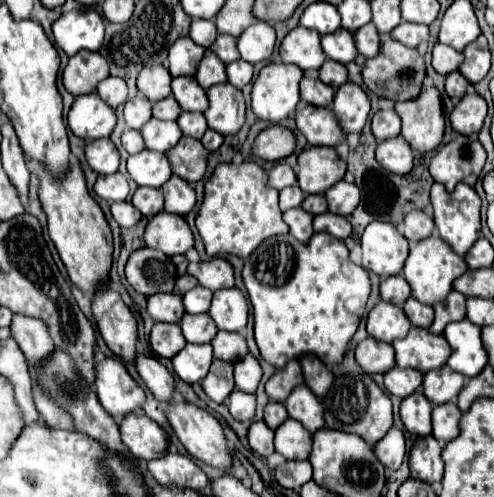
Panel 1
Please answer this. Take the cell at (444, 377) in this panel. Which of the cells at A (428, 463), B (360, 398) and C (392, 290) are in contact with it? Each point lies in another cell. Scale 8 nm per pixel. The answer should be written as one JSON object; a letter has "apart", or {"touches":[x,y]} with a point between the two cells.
{"A":"apart","B":"apart","C":"apart"}

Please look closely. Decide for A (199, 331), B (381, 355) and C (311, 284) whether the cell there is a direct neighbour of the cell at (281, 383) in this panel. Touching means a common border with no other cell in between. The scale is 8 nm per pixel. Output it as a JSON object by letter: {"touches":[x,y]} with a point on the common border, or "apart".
{"A":"apart","B":"apart","C":{"touches":[287,362]}}

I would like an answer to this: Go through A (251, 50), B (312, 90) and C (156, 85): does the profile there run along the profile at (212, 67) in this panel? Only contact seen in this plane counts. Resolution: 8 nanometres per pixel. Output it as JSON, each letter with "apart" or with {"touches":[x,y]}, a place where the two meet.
{"A":"apart","B":"apart","C":"apart"}

